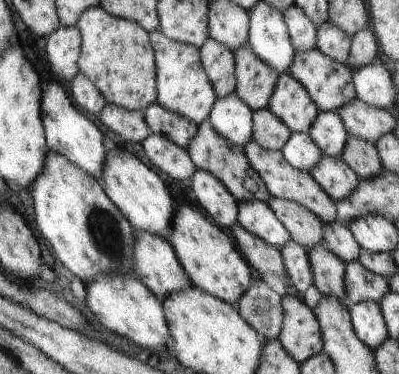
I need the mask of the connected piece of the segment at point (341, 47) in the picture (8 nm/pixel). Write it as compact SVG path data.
M329 19L316 28L316 46L336 62L347 65L351 44L352 37Z

